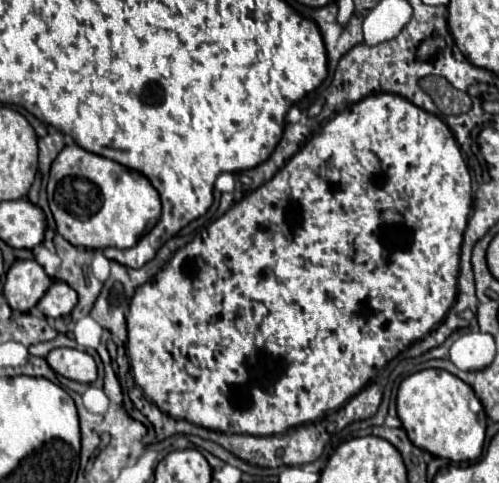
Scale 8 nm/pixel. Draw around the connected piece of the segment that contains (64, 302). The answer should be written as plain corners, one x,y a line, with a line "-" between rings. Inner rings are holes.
54,280
54,284
48,288
48,292
42,296
36,308
44,316
60,318
60,316
68,316
76,306
76,302
78,302
78,294
68,284

